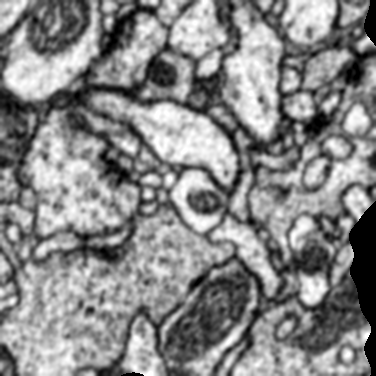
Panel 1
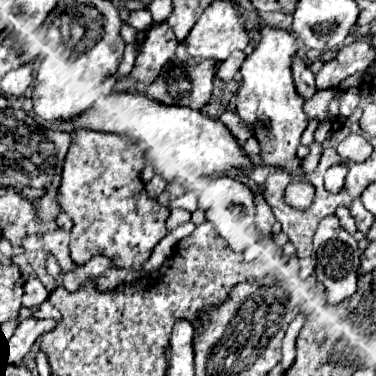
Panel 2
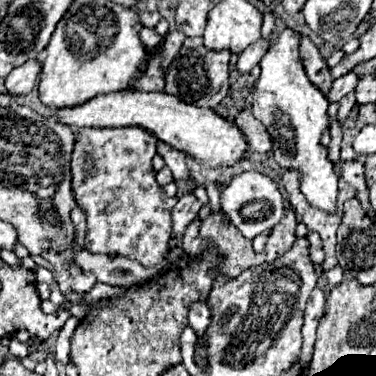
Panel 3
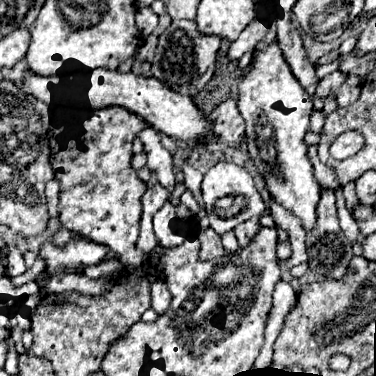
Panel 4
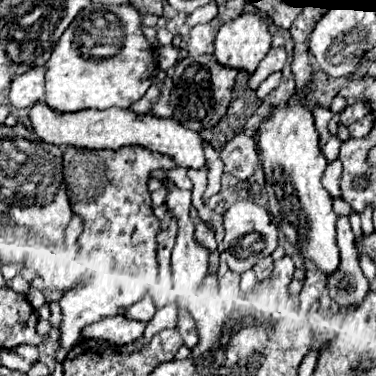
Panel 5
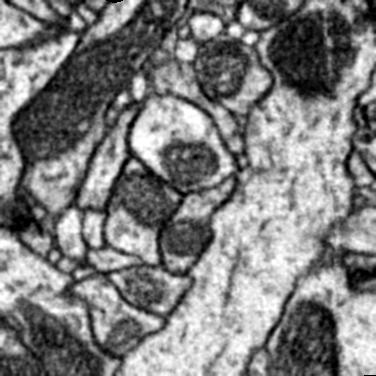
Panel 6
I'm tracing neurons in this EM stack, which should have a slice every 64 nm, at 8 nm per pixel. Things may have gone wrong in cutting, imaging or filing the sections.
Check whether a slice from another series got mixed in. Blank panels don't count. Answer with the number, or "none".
6

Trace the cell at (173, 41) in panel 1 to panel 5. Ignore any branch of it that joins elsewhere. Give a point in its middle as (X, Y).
(243, 44)

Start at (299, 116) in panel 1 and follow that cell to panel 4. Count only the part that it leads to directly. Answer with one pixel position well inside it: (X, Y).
(329, 85)

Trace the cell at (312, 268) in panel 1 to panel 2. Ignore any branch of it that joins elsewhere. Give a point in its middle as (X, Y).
(337, 256)

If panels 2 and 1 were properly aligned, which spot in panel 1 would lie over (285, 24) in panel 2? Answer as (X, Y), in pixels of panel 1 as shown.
(272, 20)

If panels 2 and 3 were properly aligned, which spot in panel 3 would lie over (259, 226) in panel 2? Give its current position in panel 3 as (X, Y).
(282, 221)

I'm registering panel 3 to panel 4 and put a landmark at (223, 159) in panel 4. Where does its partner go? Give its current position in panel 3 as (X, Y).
(248, 167)

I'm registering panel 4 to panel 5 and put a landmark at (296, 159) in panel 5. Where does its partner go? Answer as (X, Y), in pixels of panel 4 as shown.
(282, 123)

